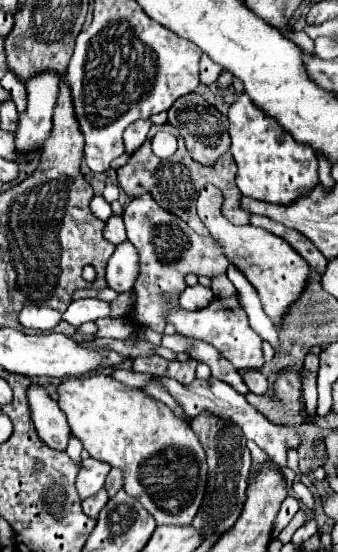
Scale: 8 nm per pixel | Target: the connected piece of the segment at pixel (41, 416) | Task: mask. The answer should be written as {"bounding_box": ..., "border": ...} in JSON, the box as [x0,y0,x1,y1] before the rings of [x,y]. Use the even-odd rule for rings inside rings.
{"bounding_box":[27,384,71,450],"border":[[[31,384],[27,396],[31,406],[31,418],[35,422],[39,438],[47,446],[53,446],[53,450],[65,450],[71,438],[71,430],[57,402],[49,398],[47,388],[35,386],[35,384]]]}

